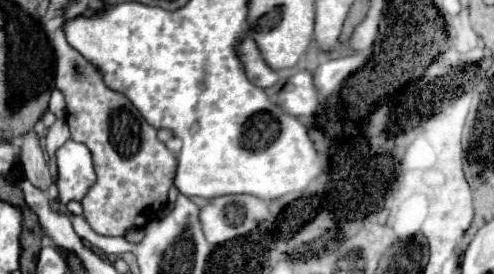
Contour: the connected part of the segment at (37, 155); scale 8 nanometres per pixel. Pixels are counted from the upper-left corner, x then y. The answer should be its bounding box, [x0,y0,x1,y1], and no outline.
[19,130,51,190]

